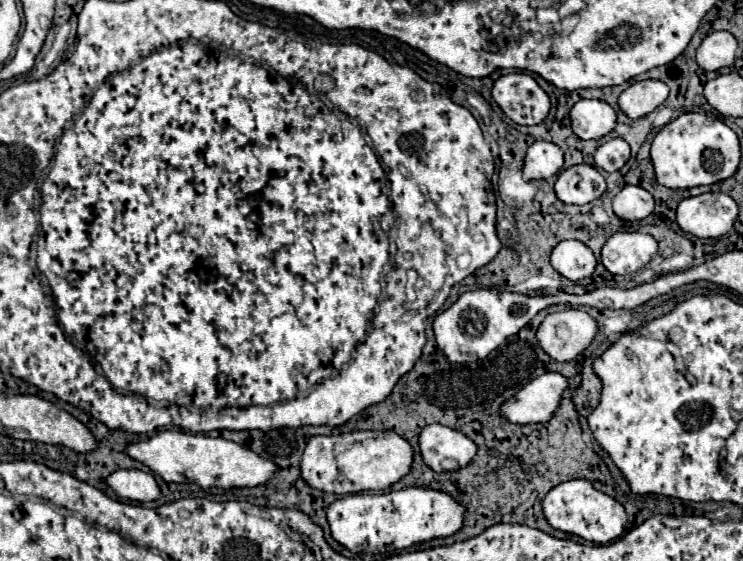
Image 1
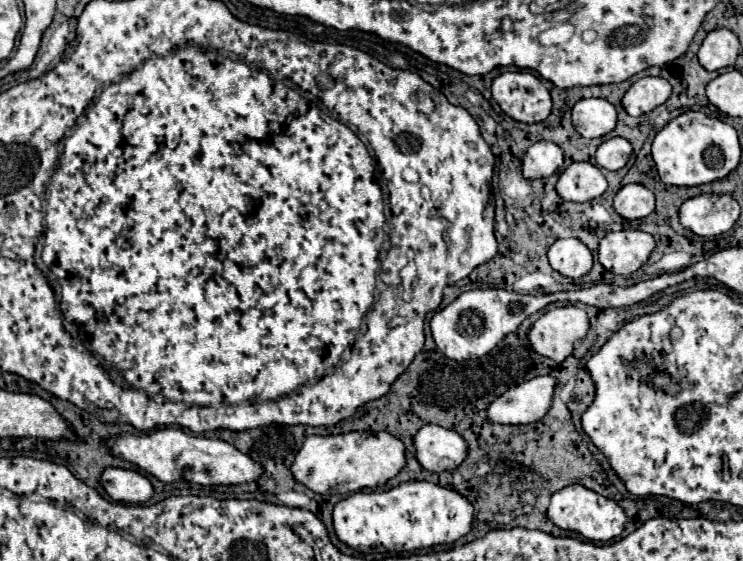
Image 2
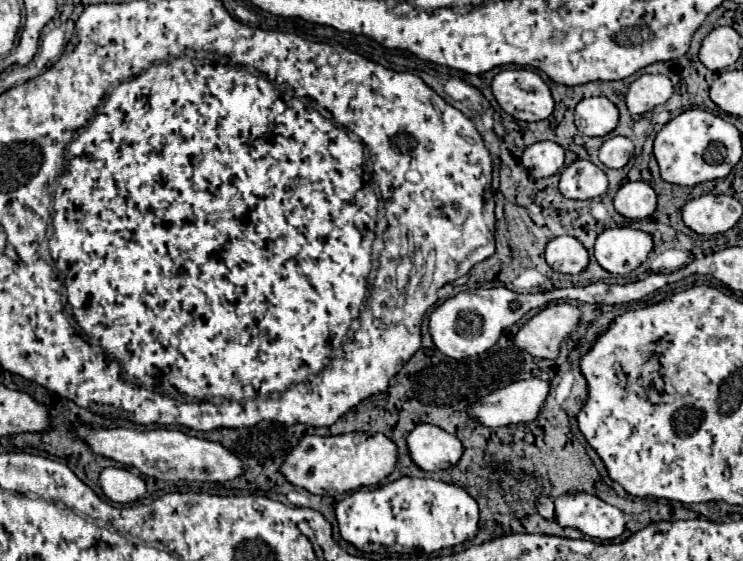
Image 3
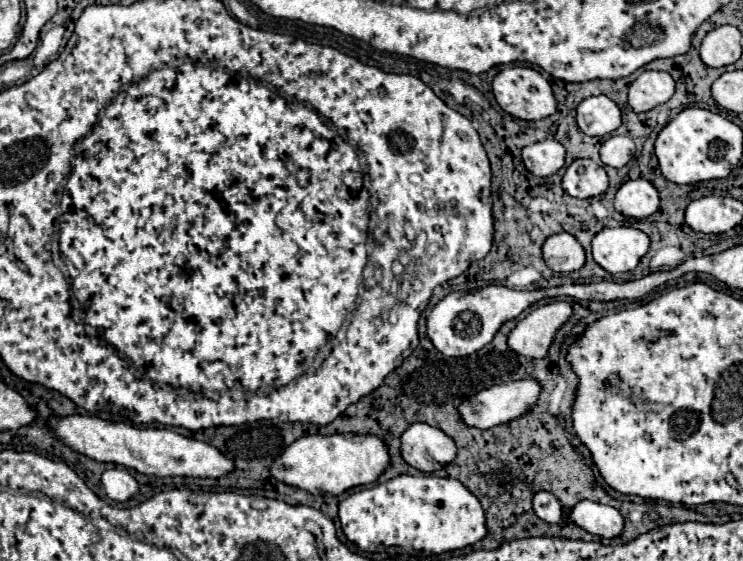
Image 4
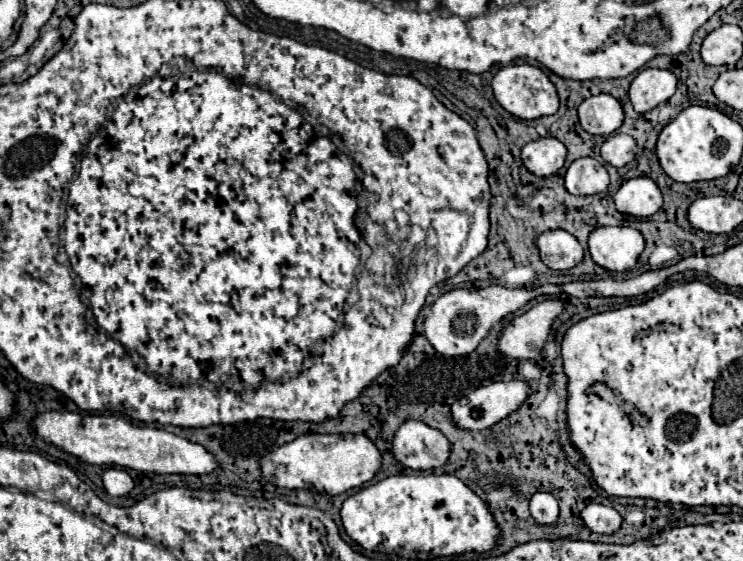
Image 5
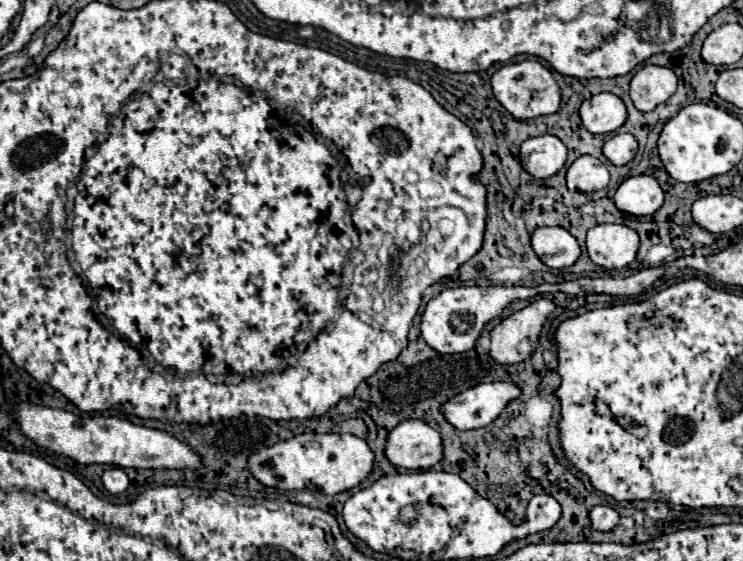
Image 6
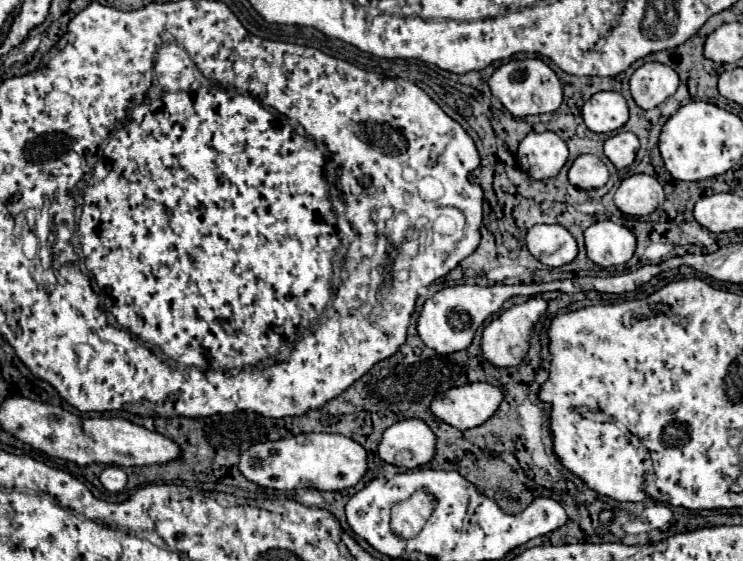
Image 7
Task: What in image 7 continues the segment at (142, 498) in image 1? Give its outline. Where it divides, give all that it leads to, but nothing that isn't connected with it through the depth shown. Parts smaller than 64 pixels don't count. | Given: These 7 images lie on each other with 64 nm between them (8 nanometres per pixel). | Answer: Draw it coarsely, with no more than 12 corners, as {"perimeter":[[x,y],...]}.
{"perimeter":[[108,466],[100,482],[108,492],[126,486],[126,472],[120,466]]}

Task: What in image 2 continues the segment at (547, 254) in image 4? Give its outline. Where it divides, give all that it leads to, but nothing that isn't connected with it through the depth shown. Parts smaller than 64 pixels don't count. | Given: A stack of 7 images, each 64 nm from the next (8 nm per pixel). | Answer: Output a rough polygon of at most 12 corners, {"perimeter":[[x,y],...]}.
{"perimeter":[[560,238],[548,248],[554,270],[580,278],[592,254],[578,238]]}

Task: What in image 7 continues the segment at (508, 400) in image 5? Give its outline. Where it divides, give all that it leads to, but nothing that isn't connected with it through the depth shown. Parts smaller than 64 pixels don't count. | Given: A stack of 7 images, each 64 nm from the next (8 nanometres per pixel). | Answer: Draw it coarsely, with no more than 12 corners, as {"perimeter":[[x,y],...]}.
{"perimeter":[[486,382],[448,388],[430,410],[468,430],[484,424],[502,392]]}

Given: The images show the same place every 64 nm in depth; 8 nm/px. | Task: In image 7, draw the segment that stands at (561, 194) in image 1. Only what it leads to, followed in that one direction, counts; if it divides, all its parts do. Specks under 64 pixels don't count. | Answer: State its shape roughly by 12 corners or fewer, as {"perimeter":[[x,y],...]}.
{"perimeter":[[582,154],[568,180],[584,190],[600,188],[608,168],[598,156]]}

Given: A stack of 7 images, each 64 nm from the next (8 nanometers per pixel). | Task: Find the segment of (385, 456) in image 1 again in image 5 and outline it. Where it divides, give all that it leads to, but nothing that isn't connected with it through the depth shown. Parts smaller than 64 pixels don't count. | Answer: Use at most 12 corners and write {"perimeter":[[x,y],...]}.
{"perimeter":[[302,434],[260,458],[280,488],[342,494],[380,468],[360,434]]}

